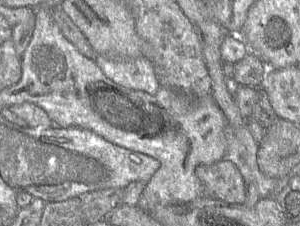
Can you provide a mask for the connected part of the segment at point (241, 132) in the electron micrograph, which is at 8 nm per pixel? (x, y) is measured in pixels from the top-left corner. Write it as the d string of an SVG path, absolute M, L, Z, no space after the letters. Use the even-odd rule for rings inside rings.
M246 123L231 129L226 125L226 152L223 160L231 161L239 169L245 183L255 184L260 199L272 198L277 179L263 174L257 163L259 144L248 129Z

